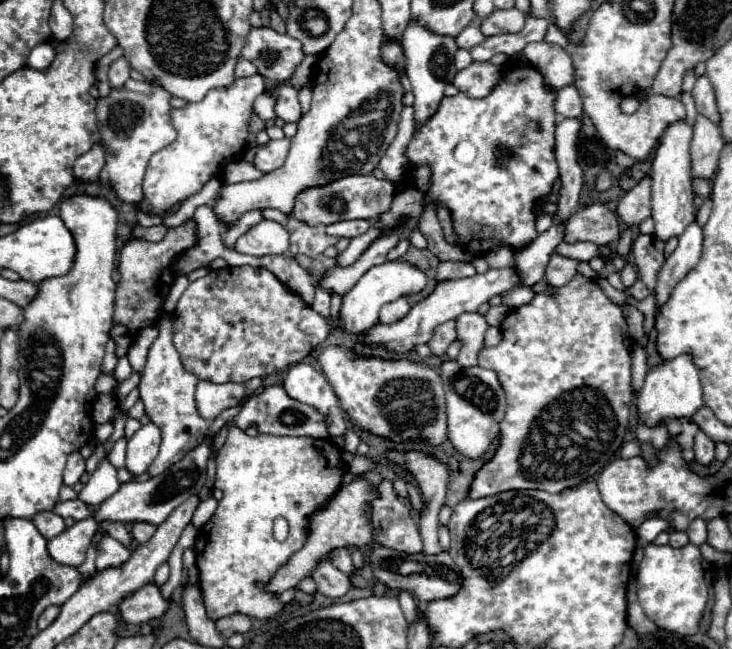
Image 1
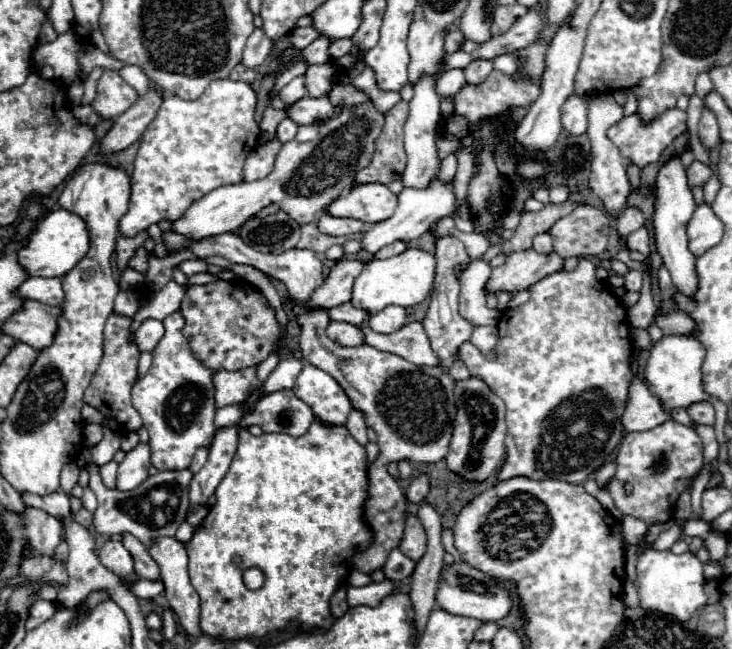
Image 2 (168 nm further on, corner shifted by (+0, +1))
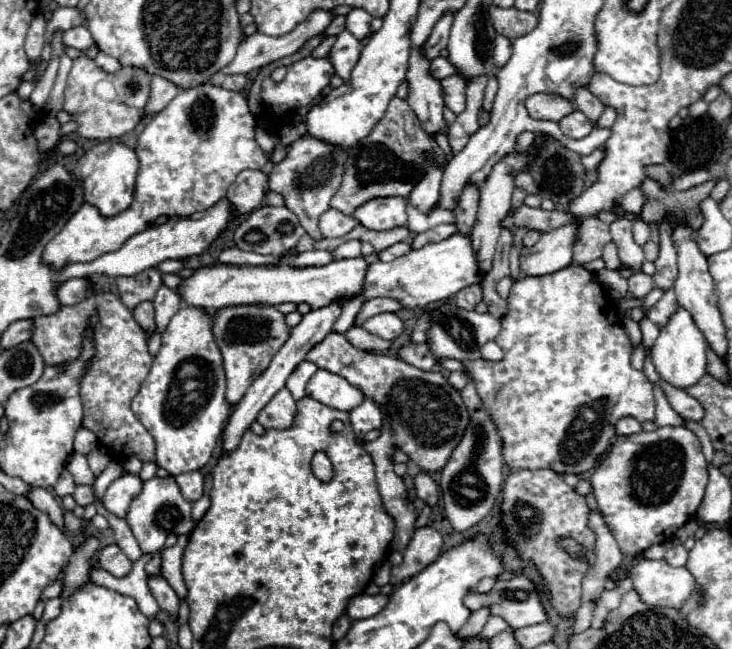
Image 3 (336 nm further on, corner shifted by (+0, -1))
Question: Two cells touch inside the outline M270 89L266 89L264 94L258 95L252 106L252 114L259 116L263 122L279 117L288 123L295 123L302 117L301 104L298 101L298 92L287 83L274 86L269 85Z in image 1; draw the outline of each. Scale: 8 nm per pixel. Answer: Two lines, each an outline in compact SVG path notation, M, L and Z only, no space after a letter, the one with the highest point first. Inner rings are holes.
M287 83L274 86L269 85L264 94L275 97L274 110L276 117L288 123L295 123L302 117L301 104L298 101L298 92Z
M269 94L258 95L252 106L252 114L259 116L263 122L276 118L275 101L275 97Z

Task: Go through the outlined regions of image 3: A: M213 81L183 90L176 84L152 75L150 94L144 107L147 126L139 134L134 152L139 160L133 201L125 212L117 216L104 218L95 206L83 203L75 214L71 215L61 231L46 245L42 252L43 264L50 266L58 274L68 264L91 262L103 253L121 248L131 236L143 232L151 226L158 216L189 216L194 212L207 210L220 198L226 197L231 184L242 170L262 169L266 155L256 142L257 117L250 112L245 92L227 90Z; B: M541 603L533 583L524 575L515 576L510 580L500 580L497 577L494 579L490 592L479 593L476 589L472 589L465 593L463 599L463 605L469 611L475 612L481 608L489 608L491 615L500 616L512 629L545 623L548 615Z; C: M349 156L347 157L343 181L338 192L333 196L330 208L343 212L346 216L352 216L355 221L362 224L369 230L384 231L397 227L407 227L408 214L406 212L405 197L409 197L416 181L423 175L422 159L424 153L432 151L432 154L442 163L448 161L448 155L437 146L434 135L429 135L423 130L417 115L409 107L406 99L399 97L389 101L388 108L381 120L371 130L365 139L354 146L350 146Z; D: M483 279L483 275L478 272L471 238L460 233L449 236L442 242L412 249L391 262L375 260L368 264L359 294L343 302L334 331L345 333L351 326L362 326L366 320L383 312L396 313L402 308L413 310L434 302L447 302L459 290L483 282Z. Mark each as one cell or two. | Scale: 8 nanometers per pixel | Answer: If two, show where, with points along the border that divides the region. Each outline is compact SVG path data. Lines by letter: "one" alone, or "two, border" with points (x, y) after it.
A: two, border (182, 89), (160, 111), (148, 118)
B: one
C: two, border (404, 197), (399, 195), (374, 197), (361, 203), (351, 213), (352, 215)
D: two, border (401, 308), (390, 297), (371, 298), (357, 312), (353, 321), (354, 324)

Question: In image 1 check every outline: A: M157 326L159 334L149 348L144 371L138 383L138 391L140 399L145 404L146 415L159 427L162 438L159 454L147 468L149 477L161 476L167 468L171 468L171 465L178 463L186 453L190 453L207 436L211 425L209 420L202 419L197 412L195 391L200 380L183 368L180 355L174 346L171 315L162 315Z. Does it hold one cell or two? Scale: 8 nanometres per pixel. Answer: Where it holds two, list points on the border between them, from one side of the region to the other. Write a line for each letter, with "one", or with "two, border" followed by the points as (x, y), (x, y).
A: one

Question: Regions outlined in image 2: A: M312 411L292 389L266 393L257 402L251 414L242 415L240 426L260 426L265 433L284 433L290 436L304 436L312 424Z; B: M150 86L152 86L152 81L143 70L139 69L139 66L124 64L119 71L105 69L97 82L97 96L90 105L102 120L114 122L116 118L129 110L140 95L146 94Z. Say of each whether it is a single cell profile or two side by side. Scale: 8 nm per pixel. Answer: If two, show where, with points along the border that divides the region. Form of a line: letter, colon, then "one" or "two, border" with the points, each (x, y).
A: one
B: two, border (118, 71), (128, 83), (139, 95)

